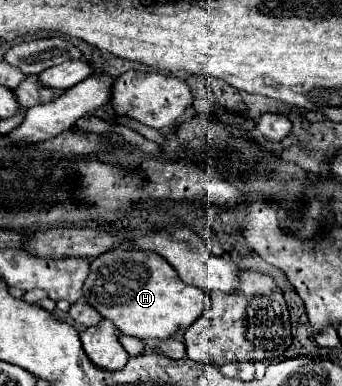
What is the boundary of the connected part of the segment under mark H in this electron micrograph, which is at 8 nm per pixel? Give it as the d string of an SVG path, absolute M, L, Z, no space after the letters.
M111 250L97 256L91 262L91 306L107 320L115 324L121 334L135 336L141 340L149 338L169 338L181 328L191 326L209 306L209 296L197 286L183 284L177 272L155 252L139 252L139 250Z

